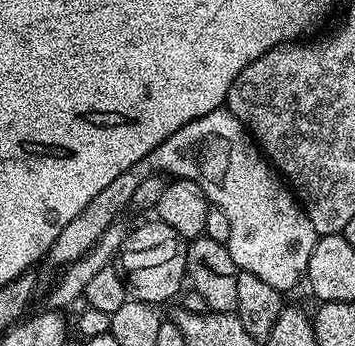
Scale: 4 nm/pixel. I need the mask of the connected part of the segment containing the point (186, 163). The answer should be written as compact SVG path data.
M226 109L205 113L205 117L189 121L189 125L181 125L177 133L165 137L165 141L161 141L157 149L141 157L137 165L129 165L125 173L120 173L114 181L109 181L109 185L105 185L105 189L101 189L101 193L97 193L97 197L93 197L93 201L89 201L89 205L85 205L85 209L81 209L81 213L77 213L77 217L73 217L69 225L65 225L65 229L61 229L57 241L53 241L51 246L50 258L55 258L59 265L66 265L85 257L85 253L89 253L89 249L93 249L93 245L101 241L101 233L116 226L118 219L115 218L123 210L128 210L133 193L137 193L137 185L141 185L145 177L160 173L167 177L197 181L197 185L201 185L205 193L208 204L221 209L221 213L229 217L227 248L239 271L253 273L268 285L287 283L292 289L299 287L299 283L306 276L309 257L313 257L317 238L313 225L303 208L299 206L294 194L285 186L284 180L276 174L263 152L259 150L243 122Z

